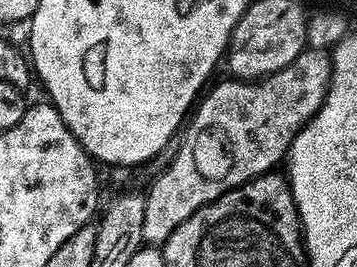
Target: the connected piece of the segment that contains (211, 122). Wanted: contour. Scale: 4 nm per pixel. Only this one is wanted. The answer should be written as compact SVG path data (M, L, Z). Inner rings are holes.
M305 49L298 58L290 61L290 65L265 79L245 81L228 77L212 92L209 90L195 104L176 155L159 172L160 176L144 195L144 243L164 244L170 233L174 233L174 229L178 229L178 225L182 225L182 221L198 209L213 203L230 189L241 187L243 183L279 168L276 166L285 162L294 137L319 113L330 84L332 61L329 52Z

